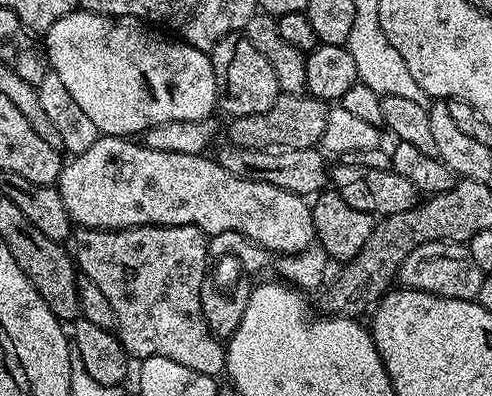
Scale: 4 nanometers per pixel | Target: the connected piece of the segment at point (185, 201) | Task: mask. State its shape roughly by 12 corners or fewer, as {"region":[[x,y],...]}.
{"region":[[100,135],[60,168],[73,224],[316,243],[305,196]]}

